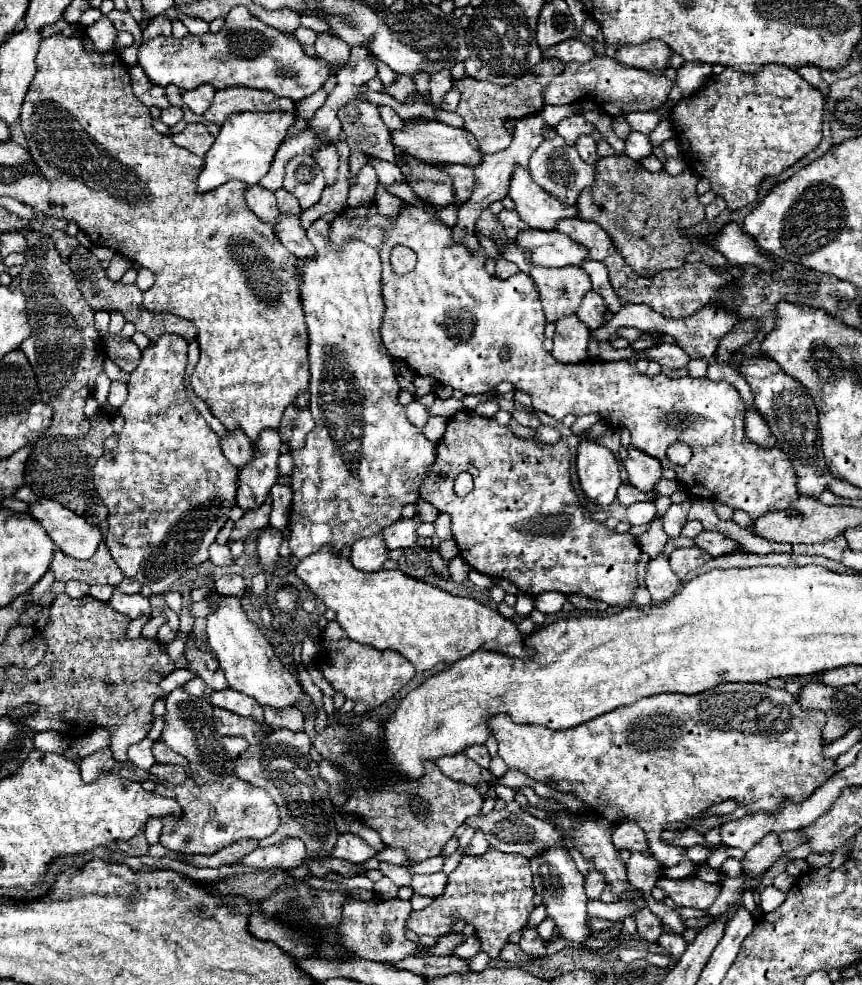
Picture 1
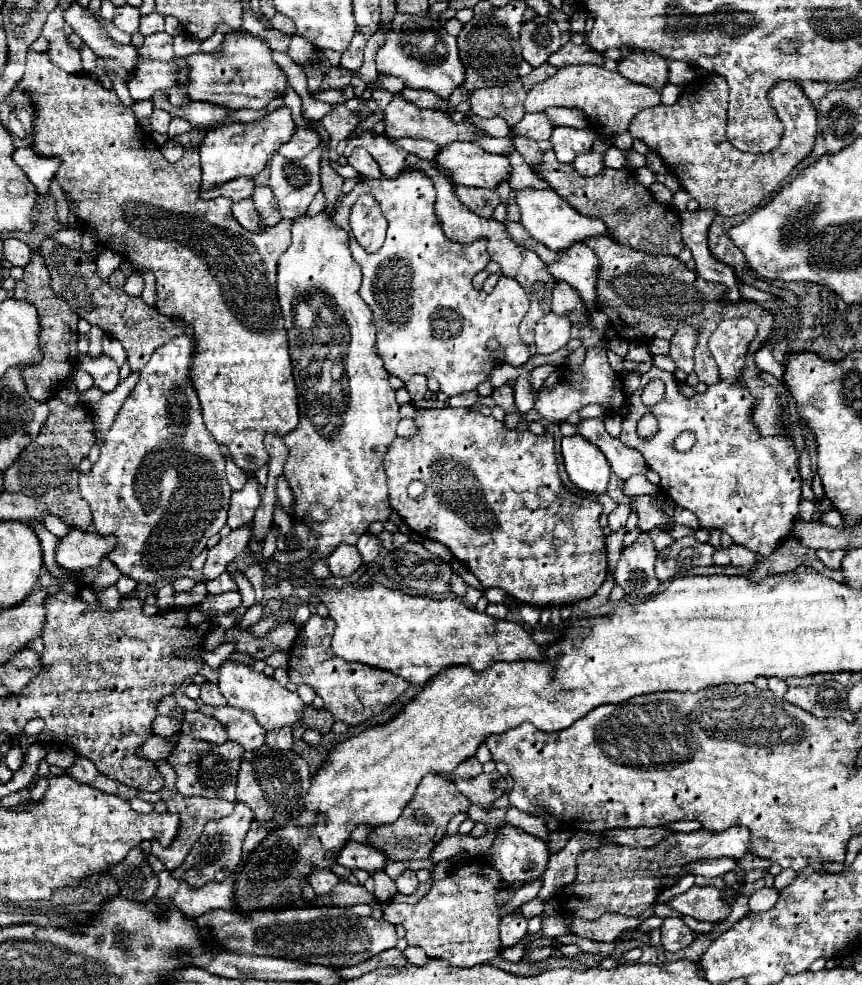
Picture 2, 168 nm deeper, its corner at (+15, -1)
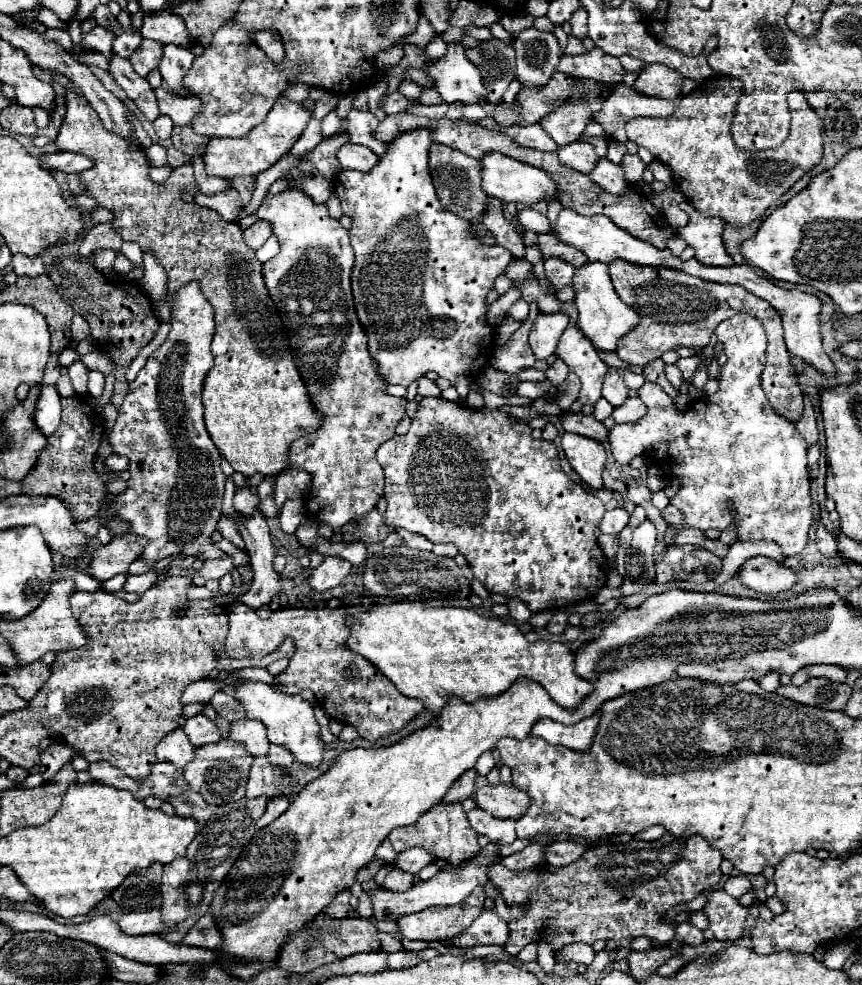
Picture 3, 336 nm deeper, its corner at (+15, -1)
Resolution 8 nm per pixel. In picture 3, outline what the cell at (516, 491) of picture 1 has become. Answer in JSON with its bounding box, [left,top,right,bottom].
[377,398,609,612]

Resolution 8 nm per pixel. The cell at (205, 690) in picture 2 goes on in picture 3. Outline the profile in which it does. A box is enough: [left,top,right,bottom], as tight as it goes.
[209,690,245,722]

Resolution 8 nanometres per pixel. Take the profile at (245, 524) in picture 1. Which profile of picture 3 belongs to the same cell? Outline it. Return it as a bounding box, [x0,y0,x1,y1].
[193,556,235,586]

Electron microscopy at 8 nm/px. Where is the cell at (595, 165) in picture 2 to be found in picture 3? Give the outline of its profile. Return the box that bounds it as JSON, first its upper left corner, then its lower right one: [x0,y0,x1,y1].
[589,158,627,194]

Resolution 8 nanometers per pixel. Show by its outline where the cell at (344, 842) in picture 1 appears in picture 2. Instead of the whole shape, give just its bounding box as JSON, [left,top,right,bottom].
[337,842,389,874]

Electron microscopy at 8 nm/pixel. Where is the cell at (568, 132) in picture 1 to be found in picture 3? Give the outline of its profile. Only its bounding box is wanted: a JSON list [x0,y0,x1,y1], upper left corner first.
[557,140,599,174]

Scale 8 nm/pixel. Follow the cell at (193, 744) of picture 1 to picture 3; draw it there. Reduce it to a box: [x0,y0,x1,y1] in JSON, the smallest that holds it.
[183,738,253,806]

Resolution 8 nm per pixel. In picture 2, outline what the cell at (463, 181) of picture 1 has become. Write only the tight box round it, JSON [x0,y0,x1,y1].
[455,186,501,218]

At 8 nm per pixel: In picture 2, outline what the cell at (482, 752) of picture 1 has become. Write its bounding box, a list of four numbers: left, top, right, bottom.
[449,758,481,778]

